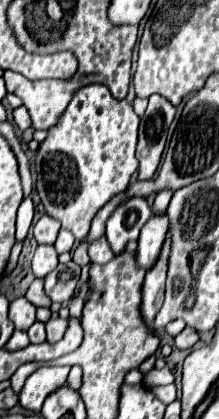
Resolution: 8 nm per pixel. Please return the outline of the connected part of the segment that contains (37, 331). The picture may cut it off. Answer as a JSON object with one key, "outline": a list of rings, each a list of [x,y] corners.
{"outline":[[[34,322],[30,328],[28,328],[28,336],[30,336],[30,342],[32,344],[40,344],[46,340],[46,332],[44,332],[44,322]]]}

